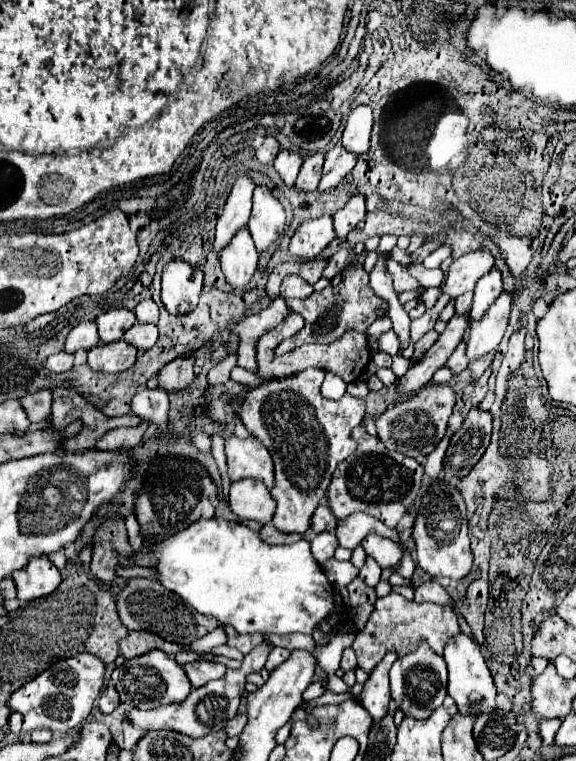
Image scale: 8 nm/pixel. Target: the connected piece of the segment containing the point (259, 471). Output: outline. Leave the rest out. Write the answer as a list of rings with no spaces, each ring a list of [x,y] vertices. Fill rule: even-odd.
[[[236,435],[226,437],[226,463],[230,481],[240,481],[246,477],[260,479],[268,489],[274,485],[274,467],[268,449],[256,439],[240,439]]]

